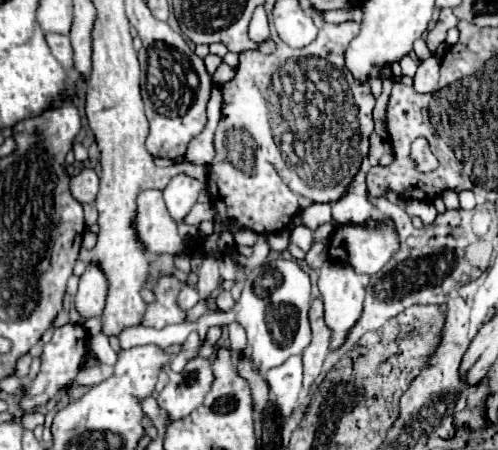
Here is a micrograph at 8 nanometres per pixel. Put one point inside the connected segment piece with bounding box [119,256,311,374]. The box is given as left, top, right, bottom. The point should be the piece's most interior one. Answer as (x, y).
(273, 308)

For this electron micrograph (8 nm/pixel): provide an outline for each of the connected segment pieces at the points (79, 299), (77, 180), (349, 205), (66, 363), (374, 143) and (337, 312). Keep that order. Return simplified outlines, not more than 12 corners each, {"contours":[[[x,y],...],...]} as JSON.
{"contours":[[[95,264],[81,276],[73,306],[83,318],[103,312],[107,278]],[[83,168],[71,178],[71,194],[81,204],[93,202],[99,176]],[[347,192],[333,206],[339,224],[361,224],[375,212],[367,196]],[[81,324],[55,328],[21,408],[35,410],[75,380],[87,356]],[[391,86],[383,92],[373,110],[375,130],[367,156],[371,166],[389,166],[395,160],[389,142],[385,110]],[[325,260],[319,292],[331,350],[361,318],[369,276]]]}

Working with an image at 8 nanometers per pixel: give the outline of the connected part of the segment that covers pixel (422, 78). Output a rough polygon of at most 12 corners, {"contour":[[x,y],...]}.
{"contour":[[439,60],[421,62],[413,88],[421,94],[437,90]]}

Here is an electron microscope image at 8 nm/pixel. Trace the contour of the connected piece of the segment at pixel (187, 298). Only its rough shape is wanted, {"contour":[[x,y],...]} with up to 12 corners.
{"contour":[[183,286],[177,302],[189,310],[199,302],[195,288]]}

